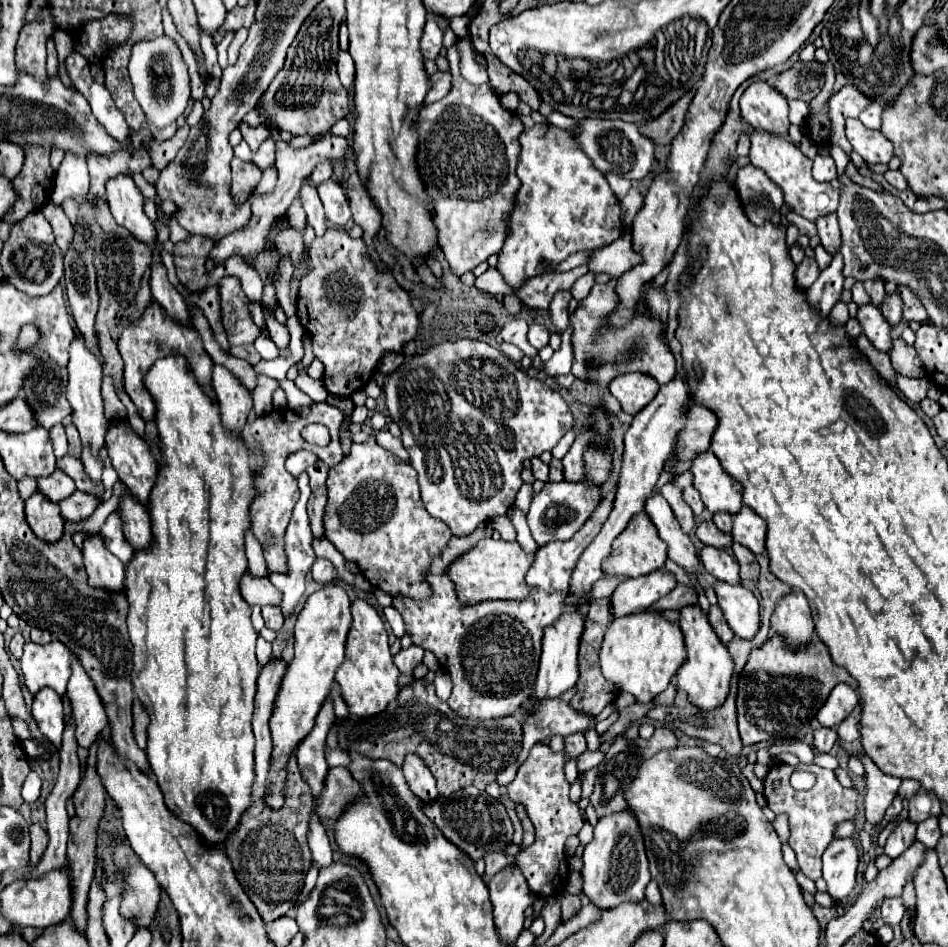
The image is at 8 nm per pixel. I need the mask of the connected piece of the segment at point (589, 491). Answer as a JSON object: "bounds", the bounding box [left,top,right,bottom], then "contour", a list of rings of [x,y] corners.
{"bounds":[528,480,602,546],"contour":[[[562,480],[562,482],[544,484],[542,492],[534,494],[528,512],[528,526],[538,546],[544,546],[552,540],[570,540],[580,530],[580,526],[590,518],[590,514],[600,504],[600,500],[602,500],[602,488],[592,484],[590,480],[582,480],[582,482]]]}

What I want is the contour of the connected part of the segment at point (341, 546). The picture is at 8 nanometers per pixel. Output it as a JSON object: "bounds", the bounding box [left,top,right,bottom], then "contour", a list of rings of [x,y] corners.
{"bounds":[324,436,452,600],"contour":[[[374,436],[360,444],[352,444],[350,454],[330,470],[328,474],[328,506],[324,514],[326,538],[336,546],[336,550],[350,562],[358,564],[360,572],[380,590],[392,596],[410,596],[414,600],[428,600],[430,586],[426,584],[428,568],[434,556],[450,540],[452,532],[442,524],[442,520],[430,516],[420,500],[416,472],[410,464],[398,460],[392,452],[376,444]]]}

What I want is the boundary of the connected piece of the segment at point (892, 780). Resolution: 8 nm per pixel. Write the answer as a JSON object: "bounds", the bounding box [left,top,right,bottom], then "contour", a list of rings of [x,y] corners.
{"bounds":[858,752,900,824],"contour":[[[858,752],[860,762],[864,764],[864,776],[866,776],[866,794],[864,794],[864,814],[866,820],[872,824],[878,824],[884,816],[884,810],[892,804],[898,788],[900,788],[900,778],[890,776],[882,772],[864,752]]]}

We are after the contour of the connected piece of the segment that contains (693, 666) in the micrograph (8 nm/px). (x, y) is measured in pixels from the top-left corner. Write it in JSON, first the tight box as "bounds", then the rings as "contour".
{"bounds":[676,606,734,710],"contour":[[[684,606],[680,612],[678,620],[682,632],[684,632],[684,642],[688,650],[688,660],[686,664],[676,672],[676,686],[686,692],[688,702],[694,704],[700,710],[714,710],[724,704],[728,690],[730,690],[730,680],[734,674],[734,662],[726,646],[718,640],[716,632],[708,624],[708,616],[700,608]]]}

